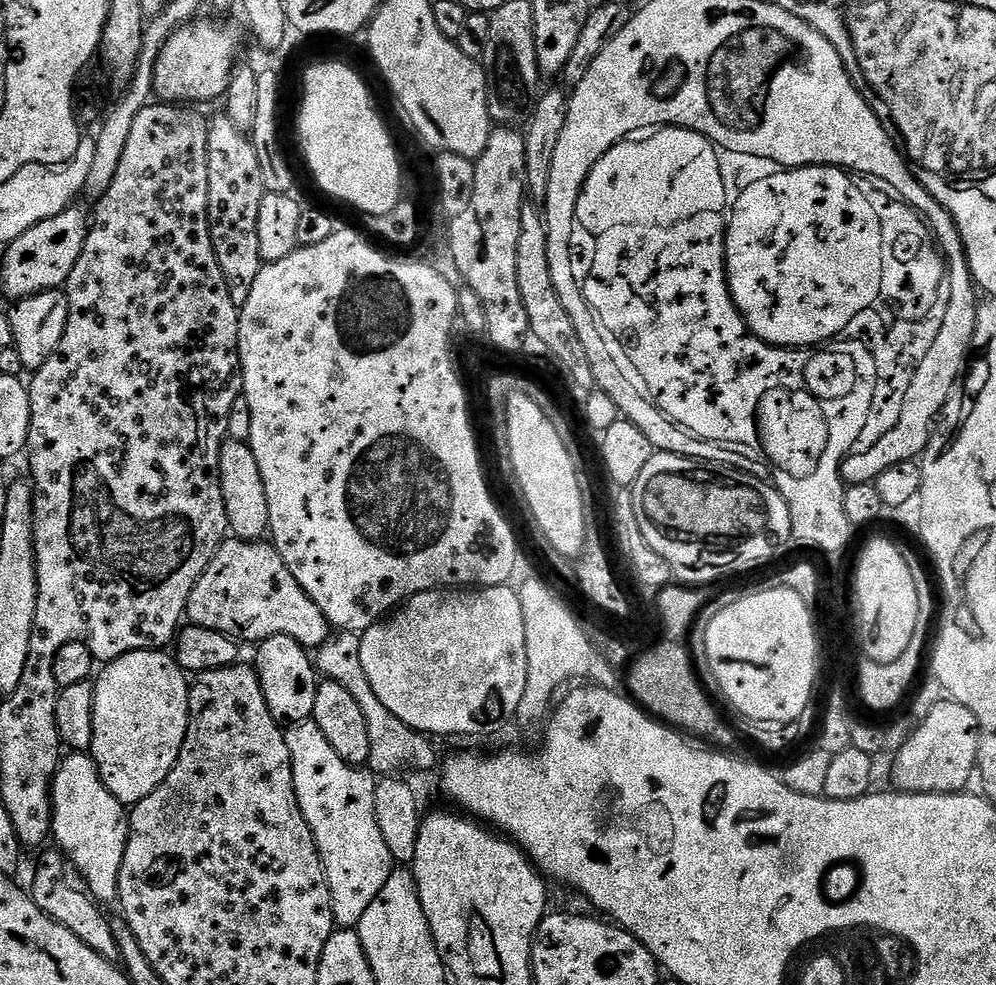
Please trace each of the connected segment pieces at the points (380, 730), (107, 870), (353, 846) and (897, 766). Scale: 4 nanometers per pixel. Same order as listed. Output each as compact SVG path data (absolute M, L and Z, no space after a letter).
M340 632L333 635L315 653L314 663L323 679L346 686L346 690L354 694L358 706L362 706L362 714L366 714L372 739L374 764L376 760L376 768L380 774L400 774L403 773L403 768L417 768L418 771L424 772L427 768L437 767L436 748L432 745L435 743L425 733L407 728L402 721L394 718L394 714L390 714L390 710L386 710L386 706L382 706L382 702L378 702L378 694L374 694L370 682L366 679L366 670L362 670L362 646L357 633Z
M72 752L65 755L60 761L60 767L56 770L56 776L52 779L52 831L51 839L56 839L55 847L66 857L69 865L73 869L80 871L83 887L87 889L93 900L97 902L105 902L104 900L115 901L117 899L116 891L118 890L118 874L122 870L122 858L126 854L126 842L128 841L128 818L129 813L126 811L125 805L118 802L118 798L114 798L114 794L110 794L110 790L106 790L106 786L102 782L102 778L98 774L96 764L92 760L91 755L82 752Z
M311 722L291 725L285 731L286 746L290 750L290 762L294 770L294 790L298 798L298 806L302 810L302 818L306 818L306 826L314 834L314 842L318 846L320 861L326 874L326 882L330 886L330 906L332 919L341 928L355 929L359 924L362 914L374 898L378 898L382 886L386 886L386 878L390 878L394 861L386 841L378 826L375 817L375 788L377 777L364 772L363 767L344 764L342 758L330 742L326 742L326 734L318 730L318 726Z
M941 698L926 714L924 720L917 723L916 729L912 731L912 737L902 746L902 750L895 755L891 783L902 792L943 792L945 794L960 794L965 791L968 783L973 783L974 773L978 768L980 759L980 727L978 718L966 710L956 700Z

